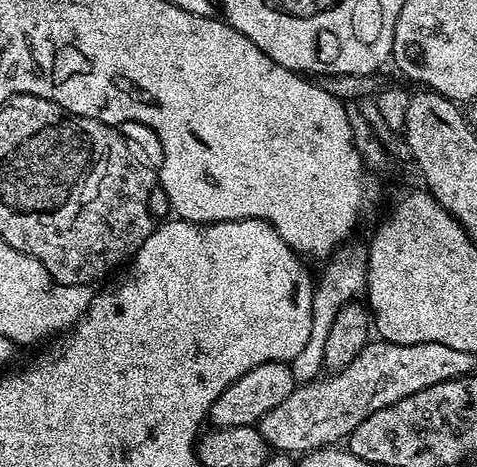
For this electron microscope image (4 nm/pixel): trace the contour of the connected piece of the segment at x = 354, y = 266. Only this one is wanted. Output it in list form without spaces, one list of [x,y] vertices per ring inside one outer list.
[[[345,242],[327,257],[323,265],[324,277],[319,277],[312,293],[312,325],[310,326],[310,342],[298,353],[298,358],[290,362],[290,367],[297,384],[308,384],[317,379],[324,368],[324,351],[326,350],[326,334],[330,334],[330,324],[340,313],[345,304],[355,301],[361,295],[368,278],[368,249],[362,243]]]

